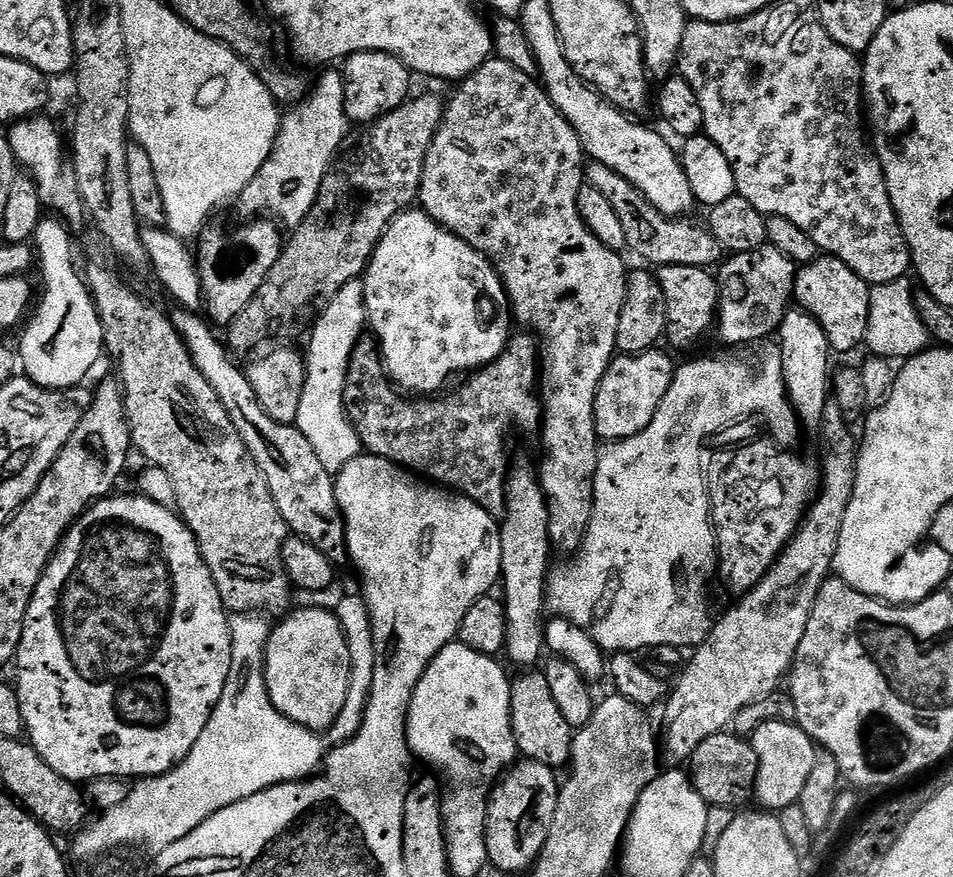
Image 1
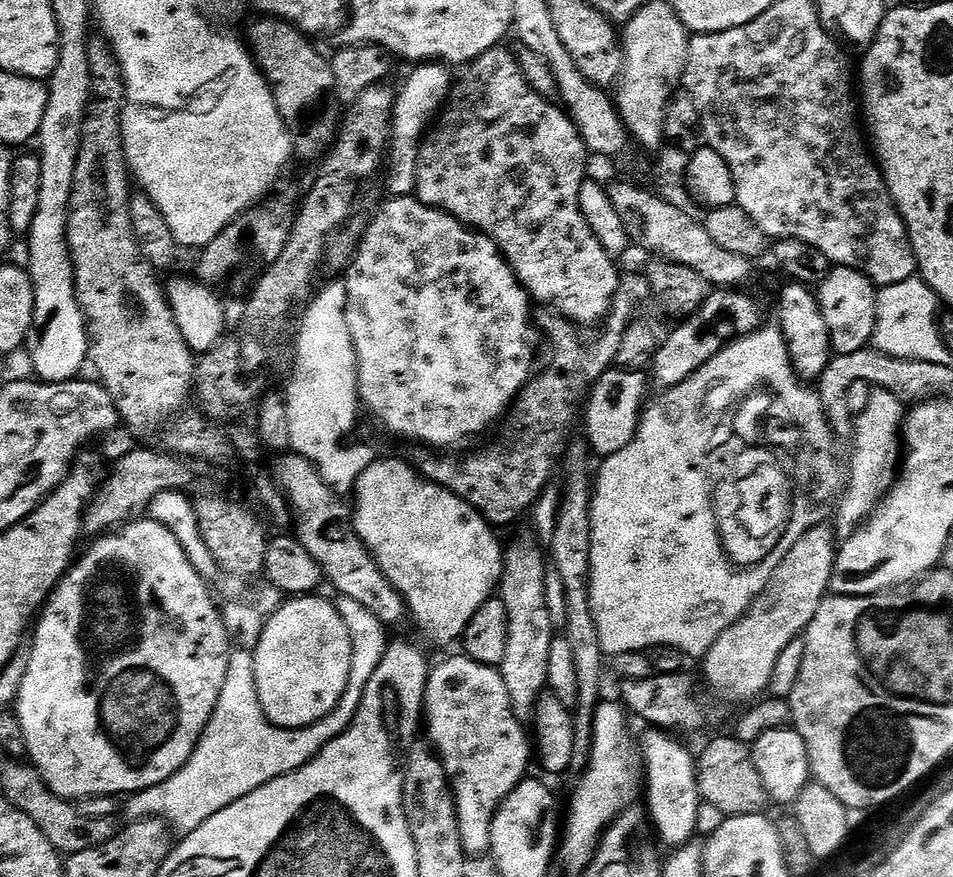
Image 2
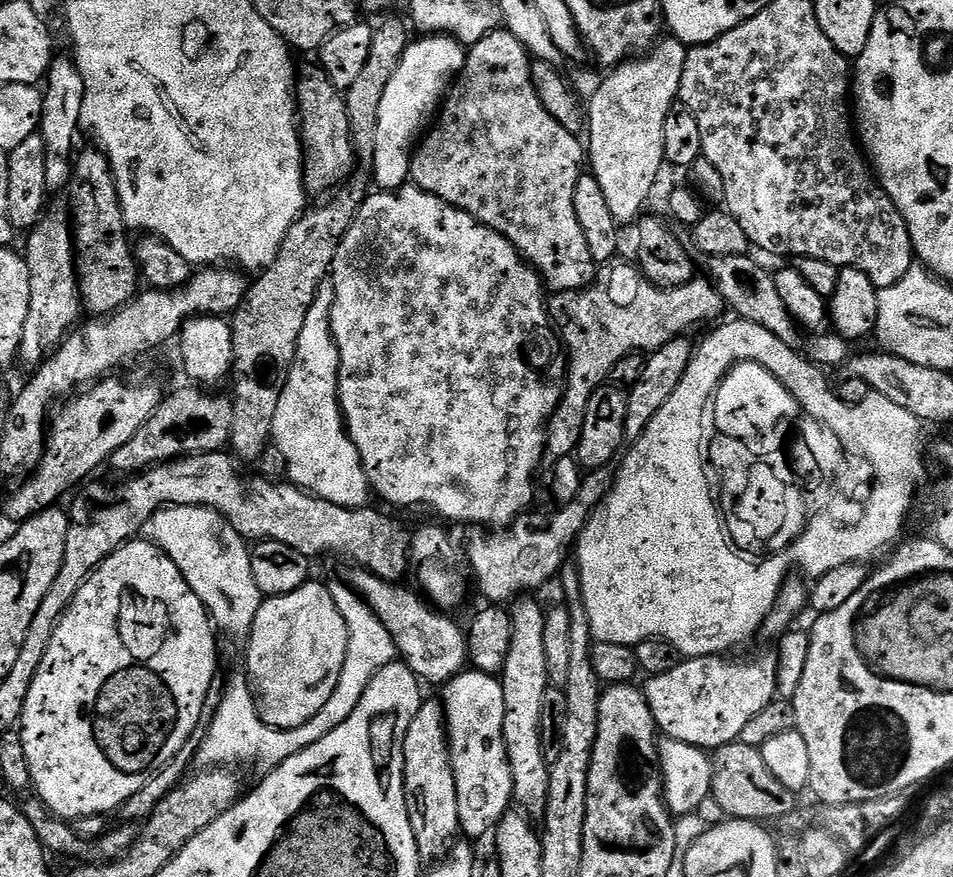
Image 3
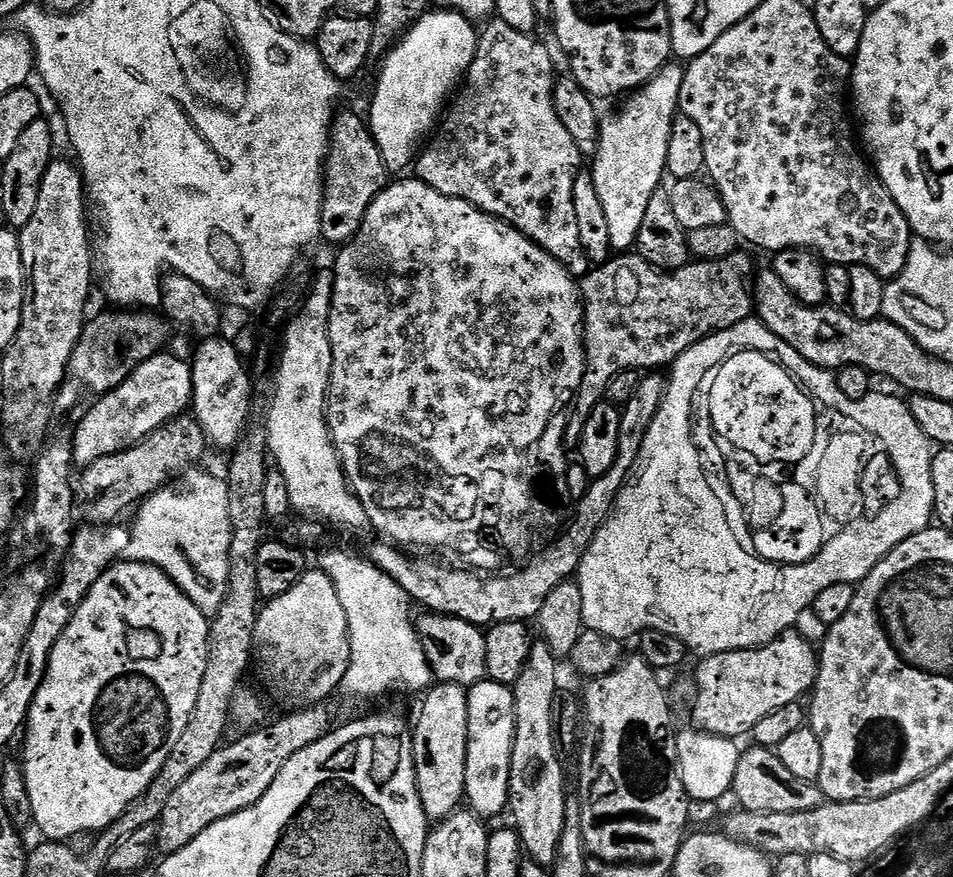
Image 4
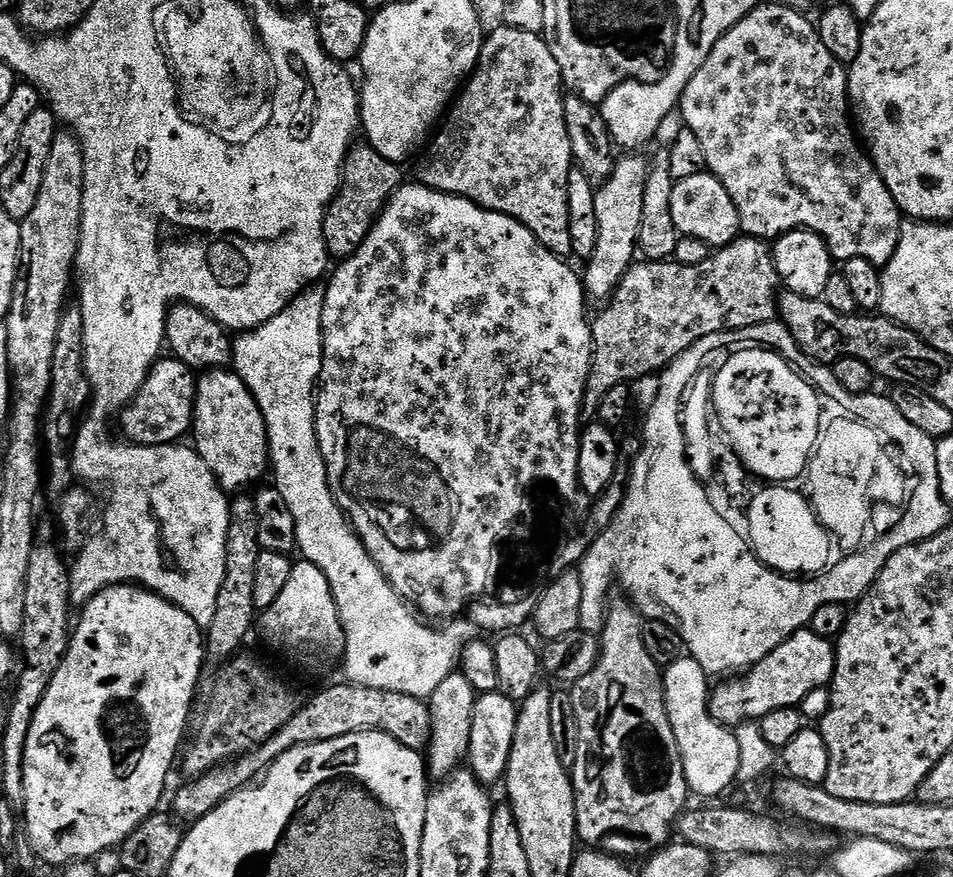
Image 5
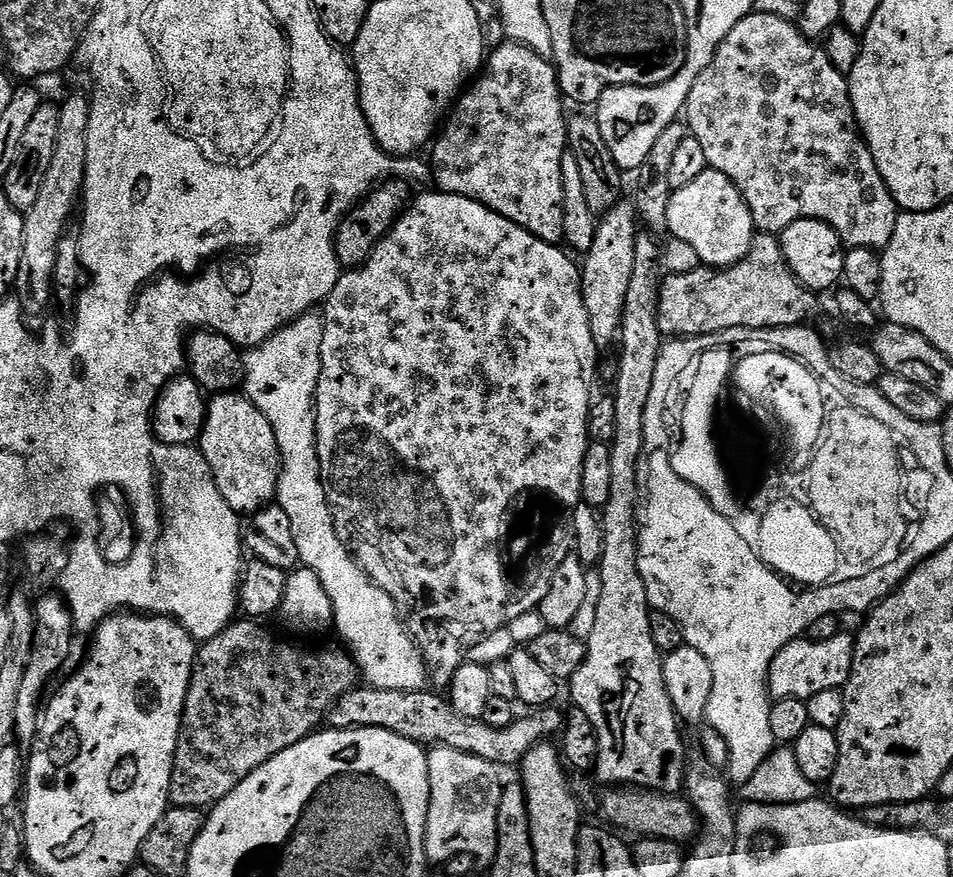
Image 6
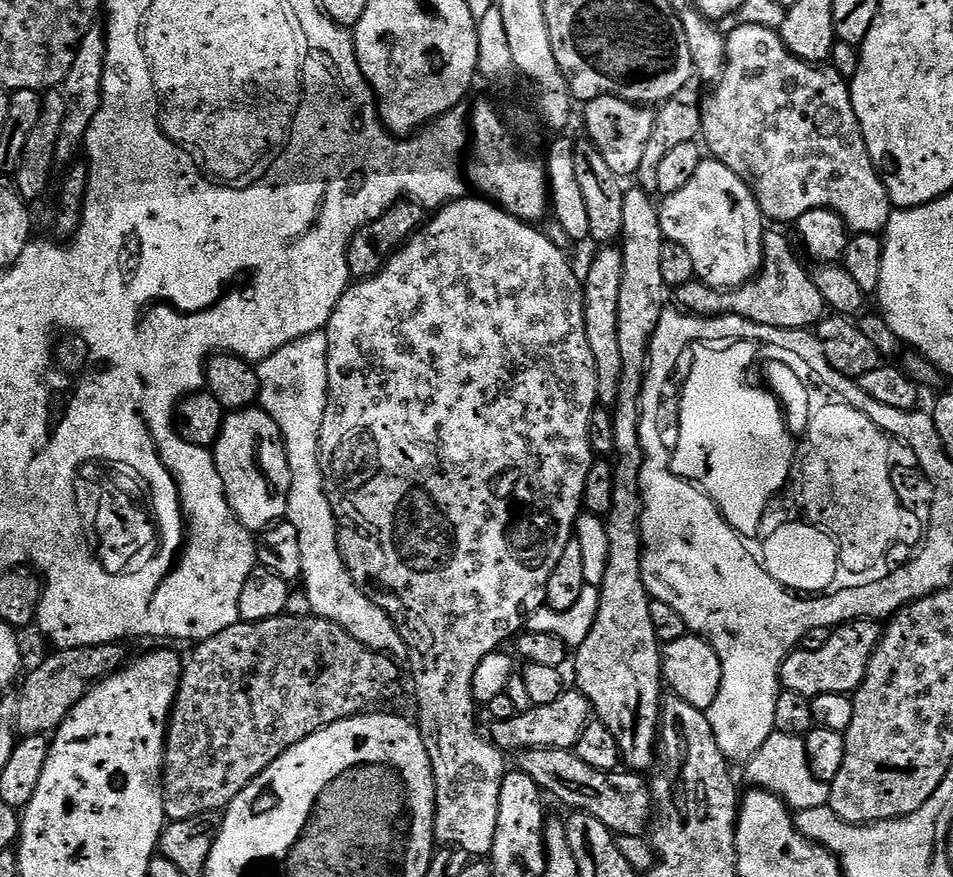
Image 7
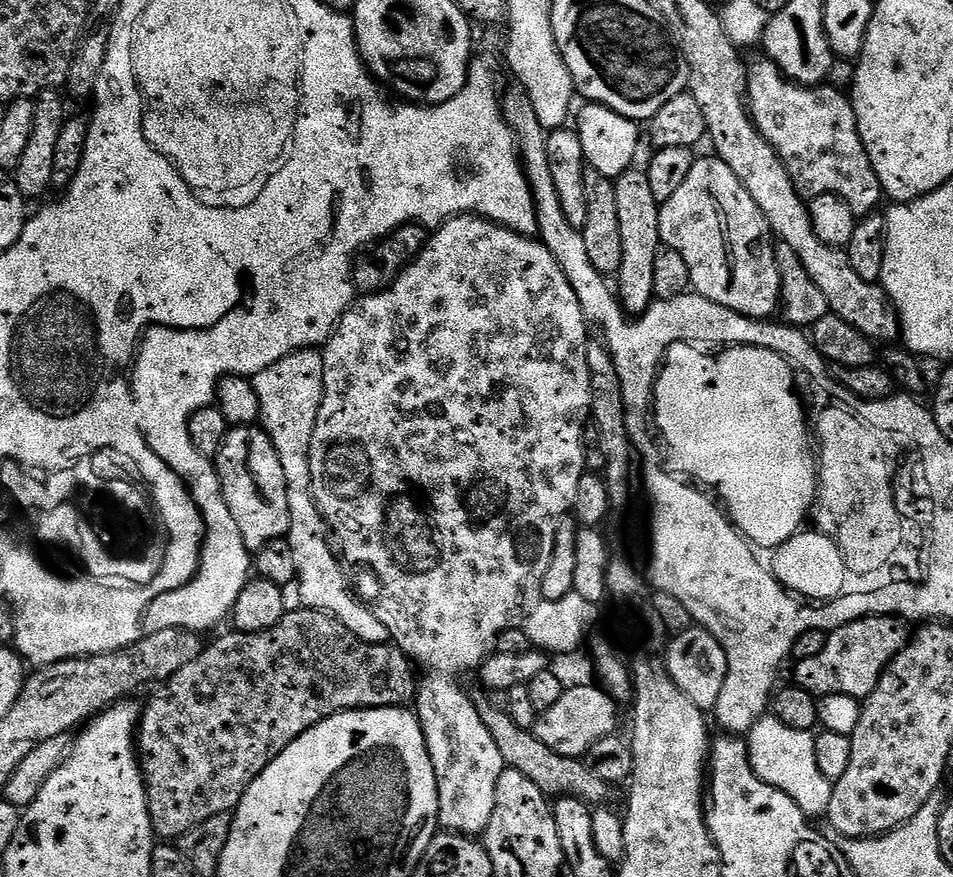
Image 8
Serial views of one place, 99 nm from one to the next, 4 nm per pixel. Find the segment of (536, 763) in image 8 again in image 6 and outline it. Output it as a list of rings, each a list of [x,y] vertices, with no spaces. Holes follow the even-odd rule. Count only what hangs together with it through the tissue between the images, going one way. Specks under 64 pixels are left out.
[[[612,786],[604,790],[600,796],[600,812],[604,815],[605,825],[621,833],[633,832],[633,837],[636,838],[671,840],[674,844],[684,846],[687,845],[687,840],[695,841],[702,832],[702,821],[696,815],[692,801],[680,794],[629,790],[624,786]]]

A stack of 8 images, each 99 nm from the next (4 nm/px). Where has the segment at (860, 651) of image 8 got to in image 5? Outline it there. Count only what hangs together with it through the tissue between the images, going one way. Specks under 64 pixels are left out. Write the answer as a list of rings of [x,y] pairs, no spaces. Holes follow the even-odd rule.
[[[811,627],[801,628],[747,672],[717,683],[710,692],[712,717],[722,725],[739,726],[758,722],[770,710],[797,707],[814,690],[831,685],[835,665],[833,641],[814,634]]]

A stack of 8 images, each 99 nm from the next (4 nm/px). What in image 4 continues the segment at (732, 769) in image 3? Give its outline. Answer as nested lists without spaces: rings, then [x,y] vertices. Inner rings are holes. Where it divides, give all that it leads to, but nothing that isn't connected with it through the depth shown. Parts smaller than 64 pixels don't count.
[[[755,746],[745,747],[741,751],[732,790],[738,794],[740,808],[746,812],[794,814],[802,810],[814,810],[826,800],[819,783],[807,784],[802,782],[802,778],[794,778],[794,774],[790,774],[790,770],[786,770],[786,766],[782,766],[782,762],[776,757],[773,749]]]

